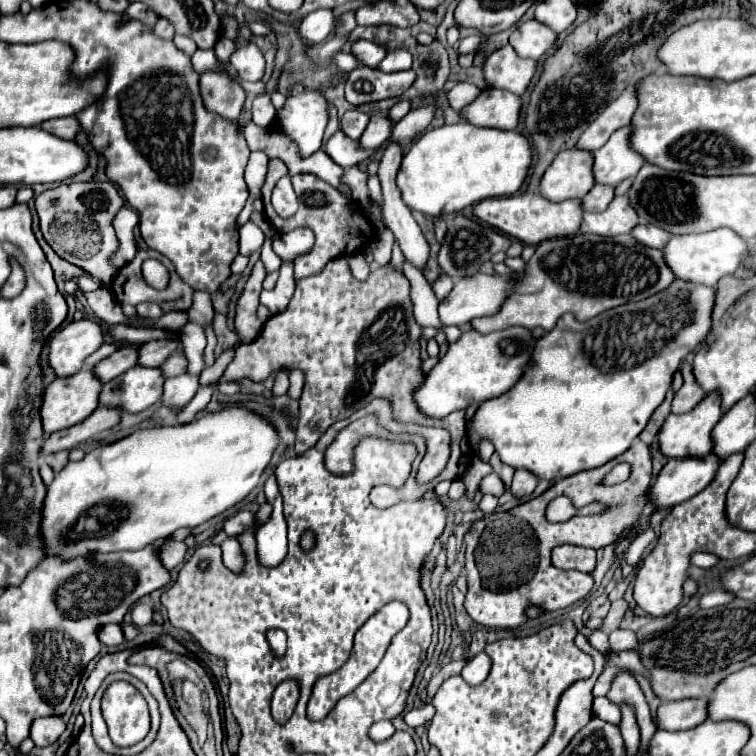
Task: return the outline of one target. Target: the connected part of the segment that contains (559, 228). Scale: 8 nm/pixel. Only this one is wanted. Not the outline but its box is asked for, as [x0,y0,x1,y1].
[472,193,582,245]

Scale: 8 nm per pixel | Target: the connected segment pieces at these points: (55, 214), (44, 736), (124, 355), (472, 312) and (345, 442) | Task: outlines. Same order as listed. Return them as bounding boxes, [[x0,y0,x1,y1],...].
[[36,181,124,285],[30,717,66,747],[92,345,138,383],[438,275,512,327],[324,417,390,475]]

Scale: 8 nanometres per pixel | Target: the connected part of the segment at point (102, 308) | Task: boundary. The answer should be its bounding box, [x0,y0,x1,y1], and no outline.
[86,287,126,323]

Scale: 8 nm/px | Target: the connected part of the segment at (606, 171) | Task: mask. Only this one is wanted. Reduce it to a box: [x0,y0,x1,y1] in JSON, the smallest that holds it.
[594,127,644,185]

